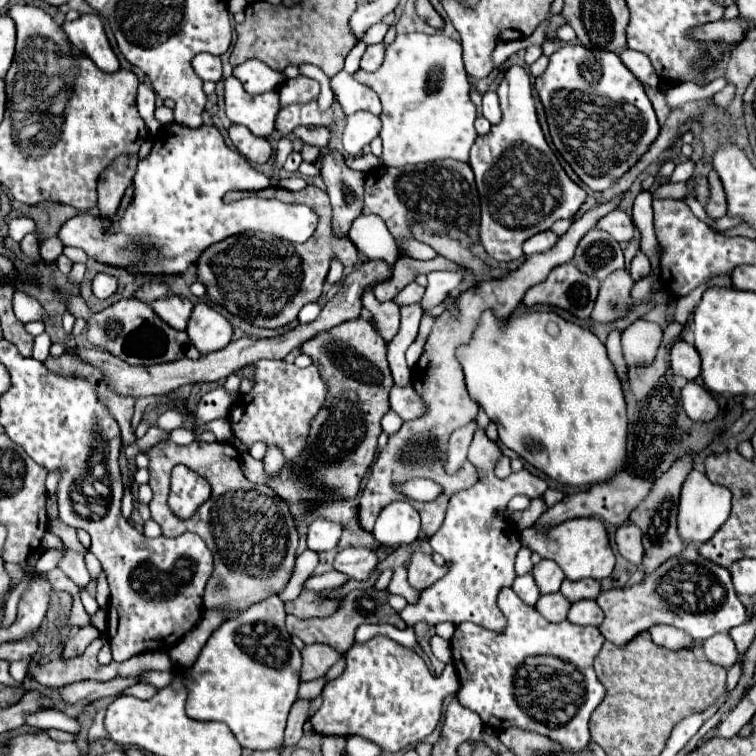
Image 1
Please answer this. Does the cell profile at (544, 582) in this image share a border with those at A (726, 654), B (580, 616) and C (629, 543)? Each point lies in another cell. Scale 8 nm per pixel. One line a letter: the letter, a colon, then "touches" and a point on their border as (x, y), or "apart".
A: apart
B: apart
C: apart

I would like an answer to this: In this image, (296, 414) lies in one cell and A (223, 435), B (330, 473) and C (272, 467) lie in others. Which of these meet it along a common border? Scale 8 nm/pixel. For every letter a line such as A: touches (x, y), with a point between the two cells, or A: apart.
A: touches (230, 425)
B: touches (314, 415)
C: touches (279, 449)

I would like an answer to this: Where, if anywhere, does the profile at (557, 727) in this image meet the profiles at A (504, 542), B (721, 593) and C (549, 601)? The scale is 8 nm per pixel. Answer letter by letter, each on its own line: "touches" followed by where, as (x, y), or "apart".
A: touches (499, 609)
B: touches (601, 633)
C: touches (547, 618)

